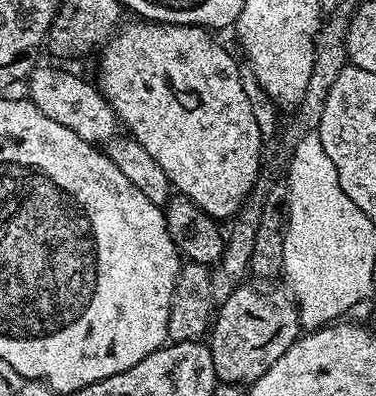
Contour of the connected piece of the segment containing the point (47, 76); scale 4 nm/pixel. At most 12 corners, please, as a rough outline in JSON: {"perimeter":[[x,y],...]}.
{"perimeter":[[41,66],[28,97],[86,142],[115,137],[118,117],[93,81]]}

